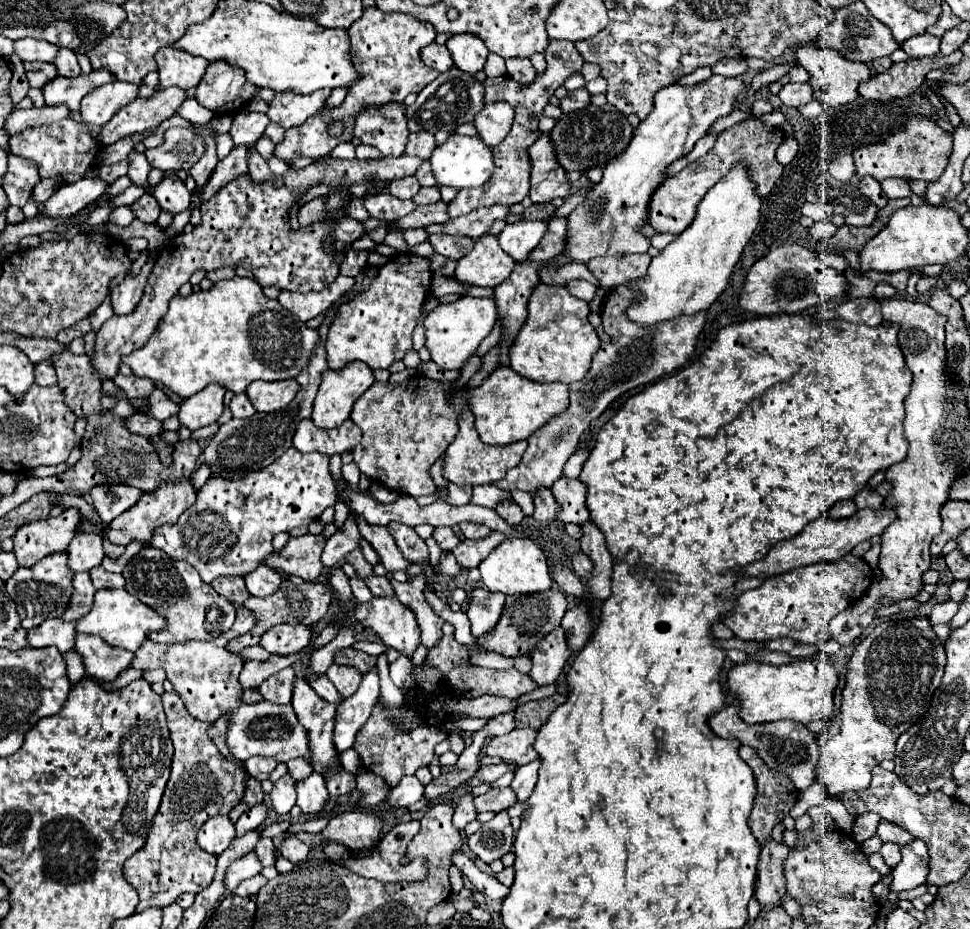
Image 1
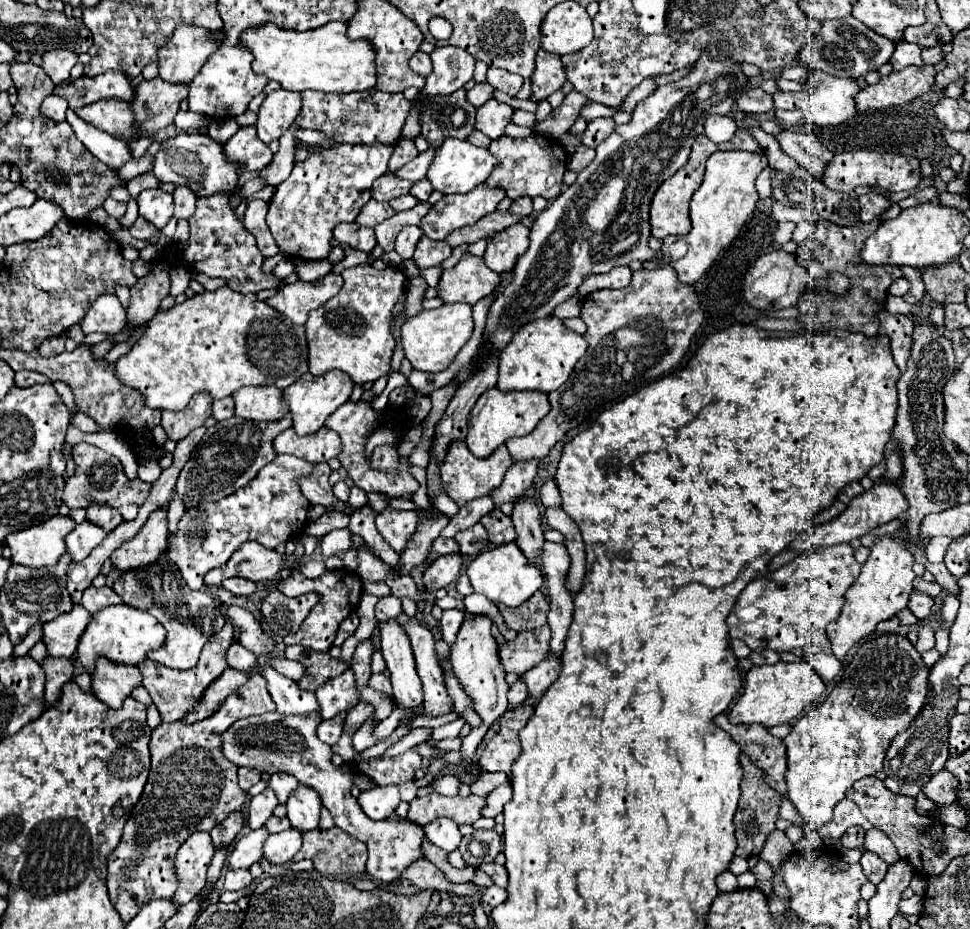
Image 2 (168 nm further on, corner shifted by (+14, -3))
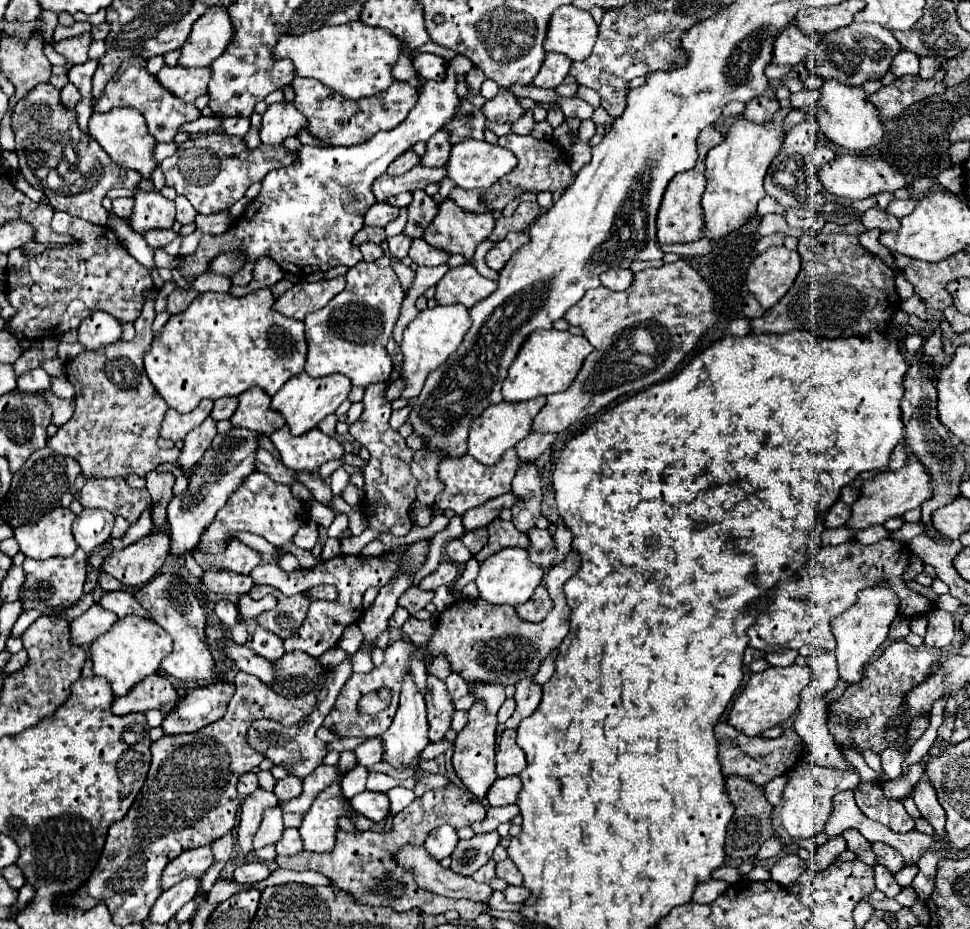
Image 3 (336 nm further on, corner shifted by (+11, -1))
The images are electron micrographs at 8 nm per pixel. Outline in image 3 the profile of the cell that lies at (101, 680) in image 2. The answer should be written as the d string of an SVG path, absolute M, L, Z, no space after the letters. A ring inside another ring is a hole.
M148 676L148 680L142 680L132 688L132 692L126 698L116 698L112 712L116 716L126 716L132 712L146 714L148 710L160 710L166 704L174 704L178 700L176 686L164 678L164 676Z

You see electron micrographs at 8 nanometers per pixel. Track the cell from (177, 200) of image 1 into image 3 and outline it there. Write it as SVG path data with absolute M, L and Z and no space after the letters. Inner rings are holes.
M138 192L134 194L134 212L130 216L130 228L138 234L146 234L154 228L172 228L174 224L174 202L166 200L160 192Z

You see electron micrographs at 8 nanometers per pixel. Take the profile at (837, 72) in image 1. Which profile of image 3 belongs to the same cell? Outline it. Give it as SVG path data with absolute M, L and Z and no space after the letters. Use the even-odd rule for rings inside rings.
M836 80L824 82L820 90L820 100L814 110L822 132L838 146L852 150L852 152L866 152L872 146L880 144L884 138L884 126L880 122L880 112L876 106L872 106L866 98L866 92L862 88L848 88L846 84L840 84Z

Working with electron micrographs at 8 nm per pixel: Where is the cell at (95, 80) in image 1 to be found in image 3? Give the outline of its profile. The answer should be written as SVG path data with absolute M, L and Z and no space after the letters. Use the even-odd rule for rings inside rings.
M132 56L132 58L124 60L124 64L116 72L116 76L106 84L100 100L96 102L96 112L110 112L112 108L120 108L120 106L140 110L140 114L146 118L148 130L156 138L156 142L174 142L174 136L178 134L182 124L192 122L202 116L202 112L196 108L194 102L184 102L178 96L174 96L172 92L168 92L156 80L156 76L146 70L146 60L140 56Z

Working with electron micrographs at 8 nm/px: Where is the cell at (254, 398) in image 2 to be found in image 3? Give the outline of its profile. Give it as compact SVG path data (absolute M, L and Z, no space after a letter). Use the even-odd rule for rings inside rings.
M250 388L248 392L242 392L238 400L240 404L230 418L234 426L262 432L266 436L284 426L284 418L270 408L270 396L266 392L260 392L260 388Z

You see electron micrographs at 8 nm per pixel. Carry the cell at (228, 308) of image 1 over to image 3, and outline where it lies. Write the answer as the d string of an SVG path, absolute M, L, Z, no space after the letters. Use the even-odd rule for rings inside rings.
M268 288L236 298L220 292L200 294L180 316L172 316L162 334L152 342L152 350L144 356L144 368L166 404L182 414L192 412L204 398L218 400L224 396L240 396L244 390L258 386L274 396L292 376L304 372L306 338L304 324L280 316L274 308L274 296Z

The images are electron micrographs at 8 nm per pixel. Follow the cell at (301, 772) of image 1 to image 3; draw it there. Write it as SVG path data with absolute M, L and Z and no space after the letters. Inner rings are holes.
M286 776L282 780L276 782L274 786L274 794L278 796L280 802L286 802L286 800L292 800L292 798L298 798L302 794L302 780L296 778L296 776Z

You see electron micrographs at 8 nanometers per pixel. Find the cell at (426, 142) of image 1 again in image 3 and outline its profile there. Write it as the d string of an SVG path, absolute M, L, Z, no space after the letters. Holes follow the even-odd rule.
M408 150L408 152L404 152L402 156L398 156L398 158L388 166L386 172L388 172L390 176L400 176L400 174L412 170L416 164L418 164L418 156L414 154L414 150Z

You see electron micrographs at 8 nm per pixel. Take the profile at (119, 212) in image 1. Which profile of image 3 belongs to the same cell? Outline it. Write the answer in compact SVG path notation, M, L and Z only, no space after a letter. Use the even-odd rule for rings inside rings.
M116 198L116 200L112 200L112 212L118 218L128 218L132 214L132 208L134 208L132 198Z

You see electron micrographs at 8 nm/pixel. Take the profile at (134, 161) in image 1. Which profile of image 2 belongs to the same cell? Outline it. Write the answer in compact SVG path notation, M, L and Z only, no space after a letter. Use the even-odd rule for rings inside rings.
M67 110L67 122L75 130L77 138L81 138L81 142L85 142L87 150L95 158L99 158L103 164L107 164L109 168L117 170L125 162L131 160L129 146L125 144L125 140L117 140L115 136L105 134L101 130L95 130L87 122L81 122L81 118L77 118L77 114L73 110Z

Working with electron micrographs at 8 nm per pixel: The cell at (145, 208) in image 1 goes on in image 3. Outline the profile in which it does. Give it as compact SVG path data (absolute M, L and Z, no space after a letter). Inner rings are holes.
M152 230L144 238L152 248L164 248L166 244L170 244L176 238L176 232L174 230Z

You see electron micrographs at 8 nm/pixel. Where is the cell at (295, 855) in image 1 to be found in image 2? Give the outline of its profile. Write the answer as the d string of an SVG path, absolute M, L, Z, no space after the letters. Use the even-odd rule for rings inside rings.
M285 830L285 832L279 832L279 834L271 834L265 844L263 844L263 850L265 850L265 858L271 862L271 864L291 864L295 852L301 848L301 832L299 830Z

